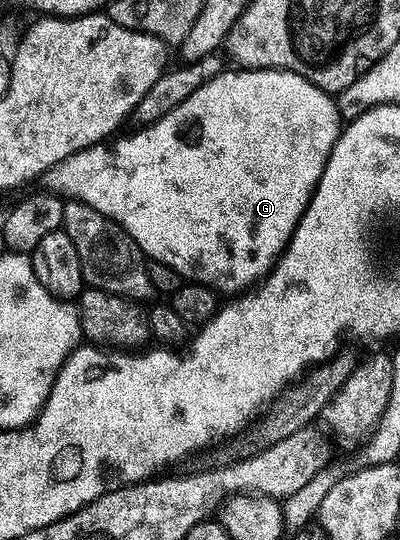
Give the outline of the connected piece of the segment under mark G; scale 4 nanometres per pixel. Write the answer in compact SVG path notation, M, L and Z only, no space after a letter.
M226 69L218 77L214 77L214 81L206 81L206 85L202 85L202 89L198 89L198 93L190 93L190 97L186 97L186 101L182 101L182 105L178 105L174 109L170 109L170 113L166 113L166 117L162 117L156 123L150 123L141 126L140 131L136 131L133 135L128 135L125 139L117 138L116 144L113 147L109 145L97 145L94 147L87 147L82 149L78 153L74 153L70 157L66 157L62 160L57 167L47 172L46 179L50 182L56 183L55 190L59 192L61 196L68 199L80 199L86 205L90 205L94 209L98 209L98 213L107 215L108 218L113 219L114 222L119 223L120 228L131 237L140 248L144 250L145 256L153 263L161 263L162 265L170 265L170 269L174 269L178 274L182 276L185 281L191 281L194 283L201 283L207 287L211 287L213 291L217 293L223 293L223 291L232 291L231 293L240 293L245 289L251 288L253 284L264 278L269 271L272 270L272 266L276 264L276 260L279 259L280 254L283 253L285 247L292 239L293 233L296 231L296 227L300 223L300 218L303 217L304 211L308 207L309 201L312 199L312 194L316 191L318 181L322 177L322 173L326 169L328 164L328 158L330 153L334 149L336 144L336 138L339 137L342 130L342 120L340 112L338 110L338 103L335 98L329 92L318 89L310 81L306 81L301 75L295 75L293 71L277 71L275 69Z

